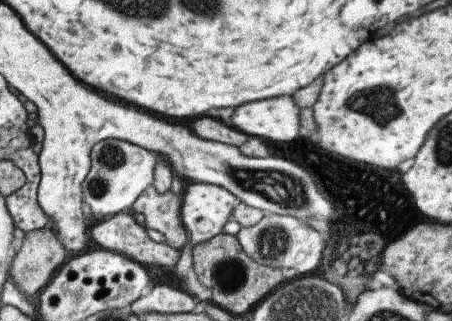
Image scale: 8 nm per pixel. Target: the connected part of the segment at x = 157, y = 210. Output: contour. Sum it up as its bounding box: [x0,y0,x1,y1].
[131,184,189,249]

